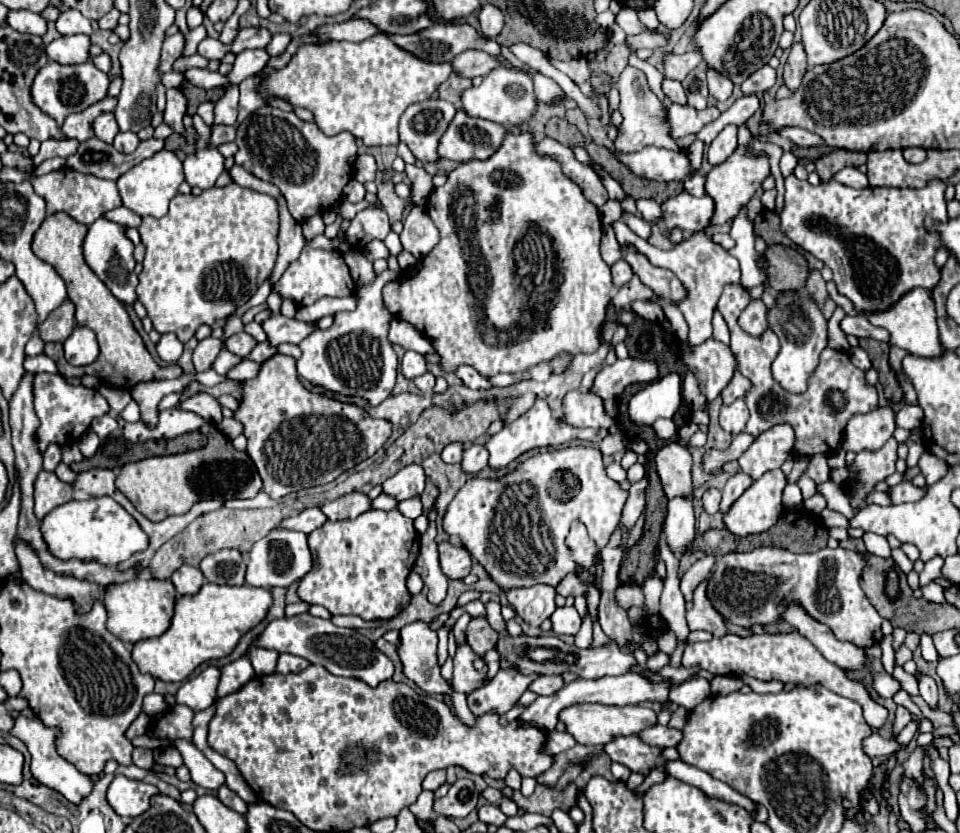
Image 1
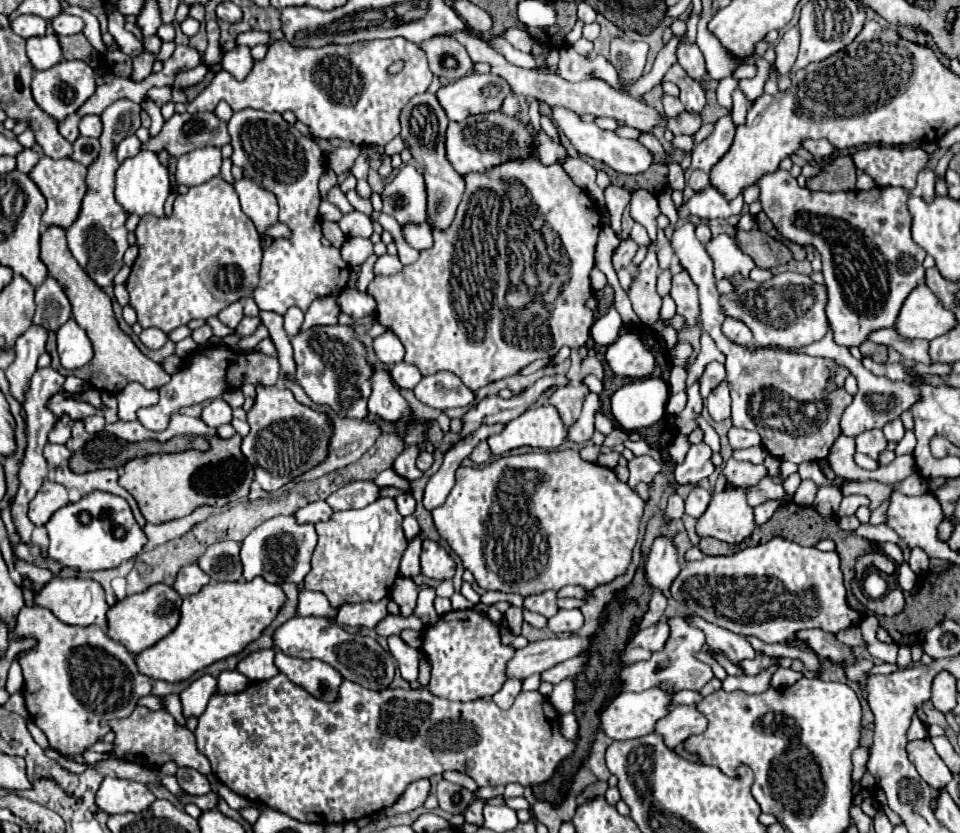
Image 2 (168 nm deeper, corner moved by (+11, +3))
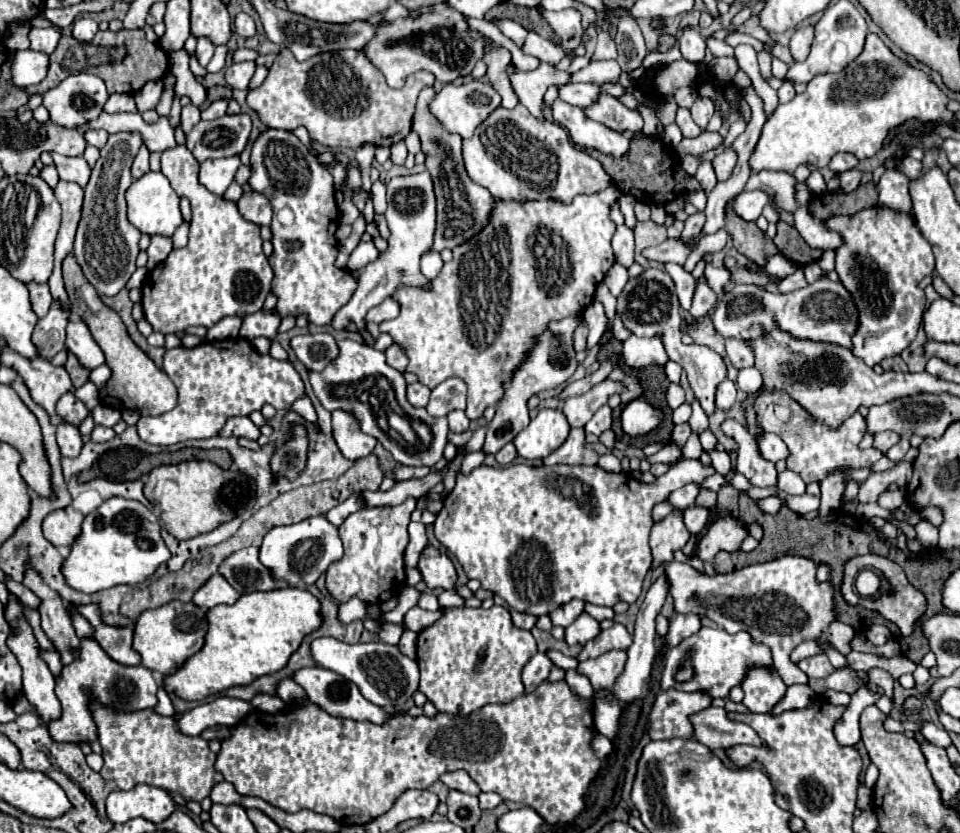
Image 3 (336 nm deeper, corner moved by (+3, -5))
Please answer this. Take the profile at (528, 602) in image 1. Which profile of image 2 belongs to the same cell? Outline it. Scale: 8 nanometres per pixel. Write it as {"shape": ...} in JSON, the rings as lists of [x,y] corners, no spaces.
{"shape":[[[543,591],[539,595],[529,595],[523,599],[523,609],[539,613],[543,617],[551,617],[557,613],[557,593],[555,591]]]}

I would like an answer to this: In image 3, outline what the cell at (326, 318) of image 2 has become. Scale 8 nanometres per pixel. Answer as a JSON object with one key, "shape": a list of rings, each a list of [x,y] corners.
{"shape":[[[429,171],[417,173],[417,175],[403,175],[403,177],[393,177],[387,183],[387,211],[385,211],[387,223],[389,223],[389,239],[387,239],[387,249],[379,253],[379,257],[365,265],[361,269],[359,277],[359,287],[351,301],[341,307],[341,311],[333,319],[333,327],[341,331],[349,321],[357,323],[359,333],[365,335],[365,315],[371,307],[379,305],[387,295],[393,295],[399,287],[423,287],[431,289],[431,281],[421,273],[419,261],[421,257],[431,249],[433,245],[433,233],[435,233],[435,193],[433,193],[433,183]]]}

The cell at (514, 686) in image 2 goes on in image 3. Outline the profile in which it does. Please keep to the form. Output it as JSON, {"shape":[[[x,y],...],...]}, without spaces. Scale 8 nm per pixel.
{"shape":[[[535,653],[533,659],[523,669],[523,683],[527,691],[533,691],[541,681],[549,677],[553,661],[545,653]]]}

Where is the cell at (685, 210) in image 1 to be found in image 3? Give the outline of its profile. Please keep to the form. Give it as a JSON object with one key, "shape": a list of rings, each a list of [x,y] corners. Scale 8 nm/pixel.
{"shape":[[[743,191],[735,197],[735,213],[745,221],[757,221],[763,207],[769,203],[771,199],[765,191]]]}

